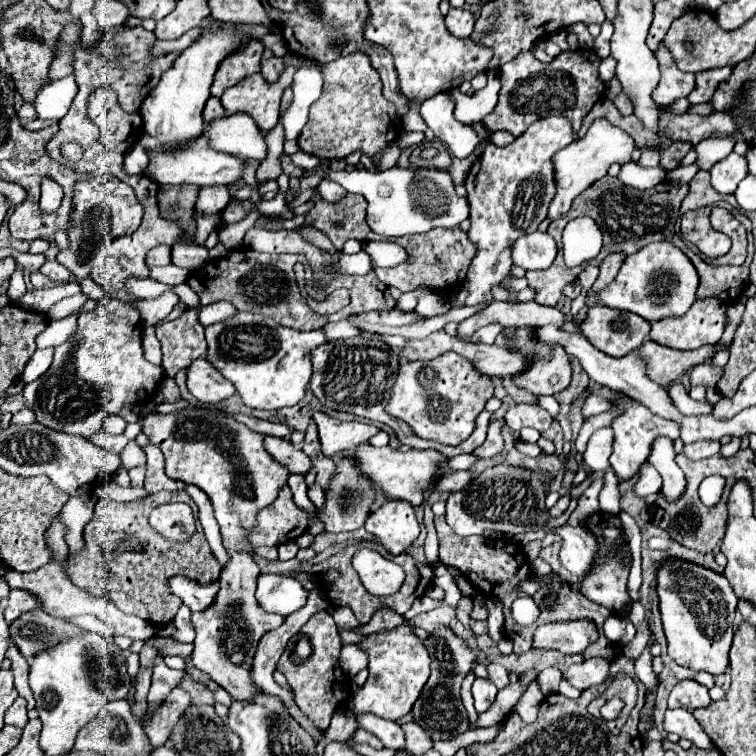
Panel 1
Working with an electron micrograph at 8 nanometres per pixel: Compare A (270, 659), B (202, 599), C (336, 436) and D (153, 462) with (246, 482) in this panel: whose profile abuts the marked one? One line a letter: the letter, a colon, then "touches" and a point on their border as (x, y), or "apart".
A: touches (255, 651)
B: touches (212, 602)
C: apart
D: touches (164, 464)

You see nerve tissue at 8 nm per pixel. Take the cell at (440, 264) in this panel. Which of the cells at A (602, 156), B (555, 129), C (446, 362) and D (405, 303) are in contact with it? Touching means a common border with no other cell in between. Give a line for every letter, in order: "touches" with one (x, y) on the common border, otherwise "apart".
A: apart
B: touches (474, 254)
C: apart
D: touches (416, 288)

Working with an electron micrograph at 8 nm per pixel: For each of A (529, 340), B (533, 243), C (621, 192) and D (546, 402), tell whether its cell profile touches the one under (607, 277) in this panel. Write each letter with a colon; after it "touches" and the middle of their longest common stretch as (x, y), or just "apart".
A: apart
B: apart
C: touches (610, 254)
D: apart

